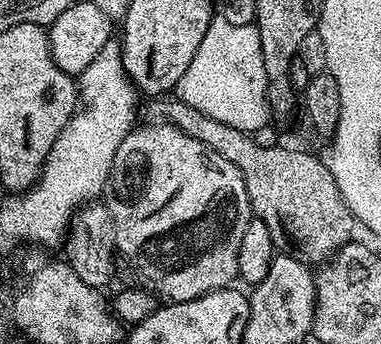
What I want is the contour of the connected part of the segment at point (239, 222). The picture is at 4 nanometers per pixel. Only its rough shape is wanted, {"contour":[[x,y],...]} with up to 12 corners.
{"contour":[[133,127],[102,203],[157,297],[237,279],[254,213],[234,162]]}

